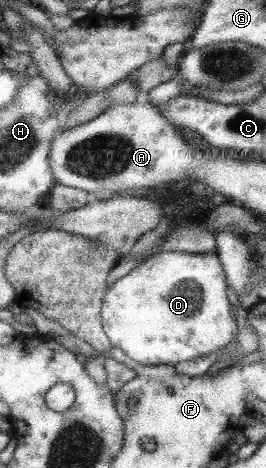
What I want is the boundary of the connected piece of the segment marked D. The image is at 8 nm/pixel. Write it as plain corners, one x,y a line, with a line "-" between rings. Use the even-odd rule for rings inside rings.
173,251
159,252
159,254
149,255
145,260
129,270
125,276
119,277
119,279
113,281
109,287
106,287
99,311
101,326
105,336
107,336
111,344
111,347
118,348
123,354
127,355
127,358
137,362
137,364
151,366
167,365
173,367
179,361
193,359
193,357
197,356
209,355
213,353
213,351
221,349
223,345
227,344
227,341
231,341
231,339
237,337
237,324
235,324
233,314
235,304
227,288
225,276
216,253
188,253

